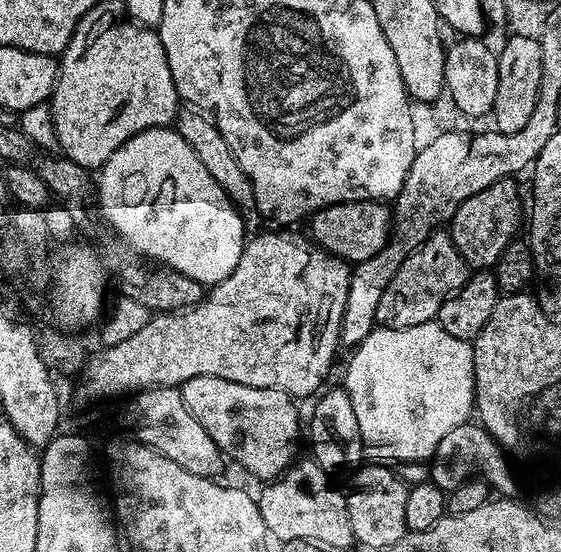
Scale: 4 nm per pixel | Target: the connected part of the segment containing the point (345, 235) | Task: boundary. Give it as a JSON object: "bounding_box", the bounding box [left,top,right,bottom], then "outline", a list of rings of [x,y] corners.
{"bounding_box":[308,200,393,266],"outline":[[[356,200],[320,208],[308,221],[308,235],[313,243],[356,266],[367,258],[375,258],[387,246],[393,230],[393,213],[388,203],[379,200]]]}

